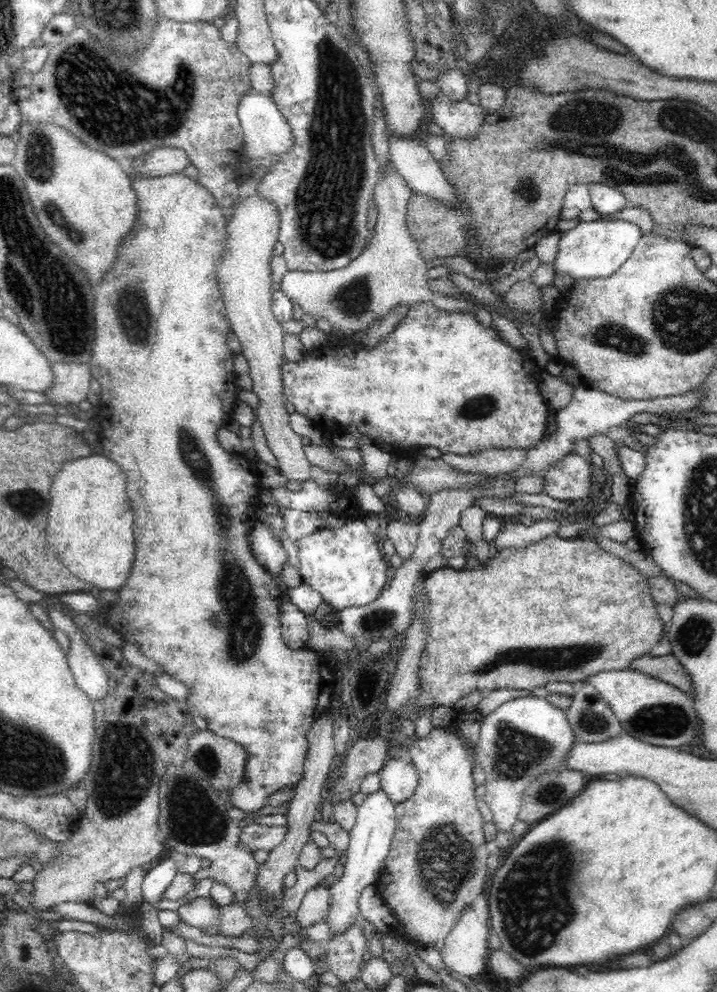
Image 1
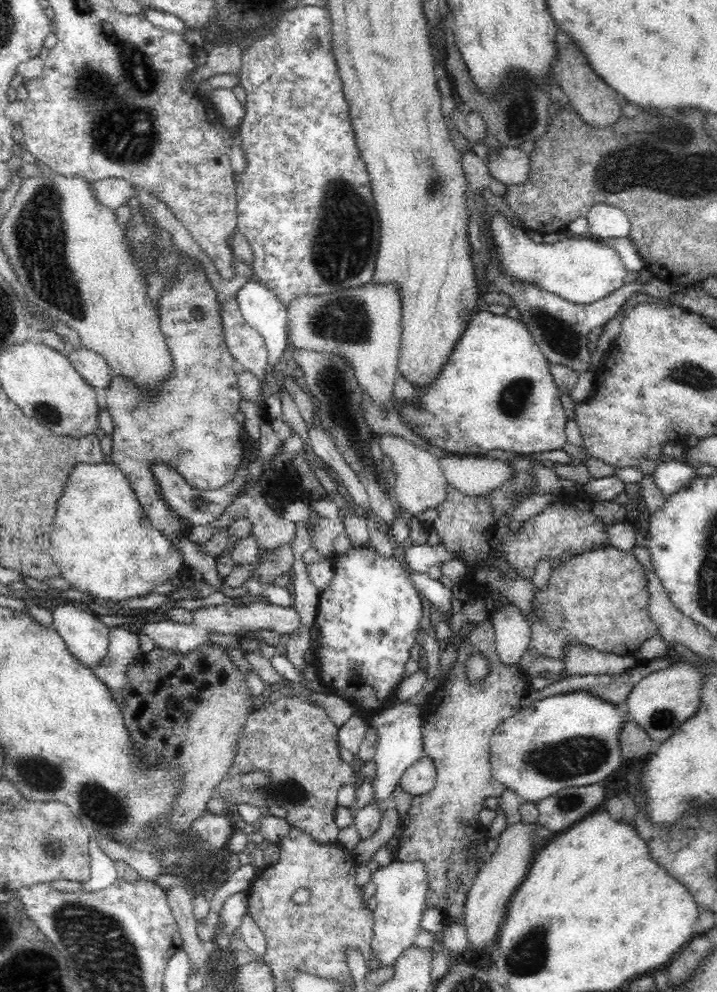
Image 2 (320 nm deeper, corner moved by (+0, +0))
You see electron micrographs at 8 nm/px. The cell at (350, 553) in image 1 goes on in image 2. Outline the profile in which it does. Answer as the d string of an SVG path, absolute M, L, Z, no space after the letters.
M371 544L359 547L353 546L348 550L346 556L337 555L331 562L334 564L334 576L332 582L320 593L317 617L315 618L314 628L318 631L318 642L316 642L318 646L316 646L311 653L311 655L313 655L313 665L316 668L317 679L320 681L320 684L326 688L327 692L346 698L354 707L354 712L364 716L367 722L368 716L374 715L380 709L389 706L390 702L394 700L399 682L404 679L405 666L411 659L410 651L417 643L417 632L421 629L420 621L423 616L422 601L420 600L421 595L417 592L416 588L412 586L412 583L408 580L408 577L406 577L406 571L395 558L384 558L384 556L380 556Z

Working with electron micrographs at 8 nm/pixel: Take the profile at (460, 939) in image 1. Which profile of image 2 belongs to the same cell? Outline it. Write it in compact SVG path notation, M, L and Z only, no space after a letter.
M521 820L518 824L508 826L502 838L498 840L496 852L477 872L468 892L463 915L468 943L472 950L482 950L482 946L490 946L490 940L492 944L495 943L501 923L505 919L507 907L539 852L540 847L535 842L535 839L539 837L537 823L539 822L526 824Z

